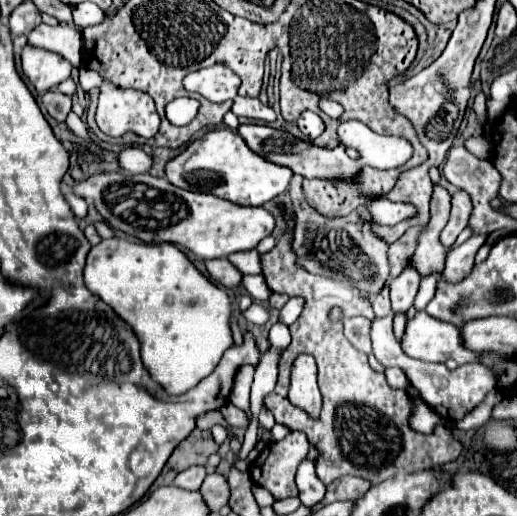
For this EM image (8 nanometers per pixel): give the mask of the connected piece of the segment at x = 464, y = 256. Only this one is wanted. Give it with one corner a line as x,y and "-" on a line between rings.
471,236
459,248
451,250
447,254
441,278
449,284
457,284
457,282
461,282
461,278
467,278
473,270
473,258
481,244
485,244
485,236

